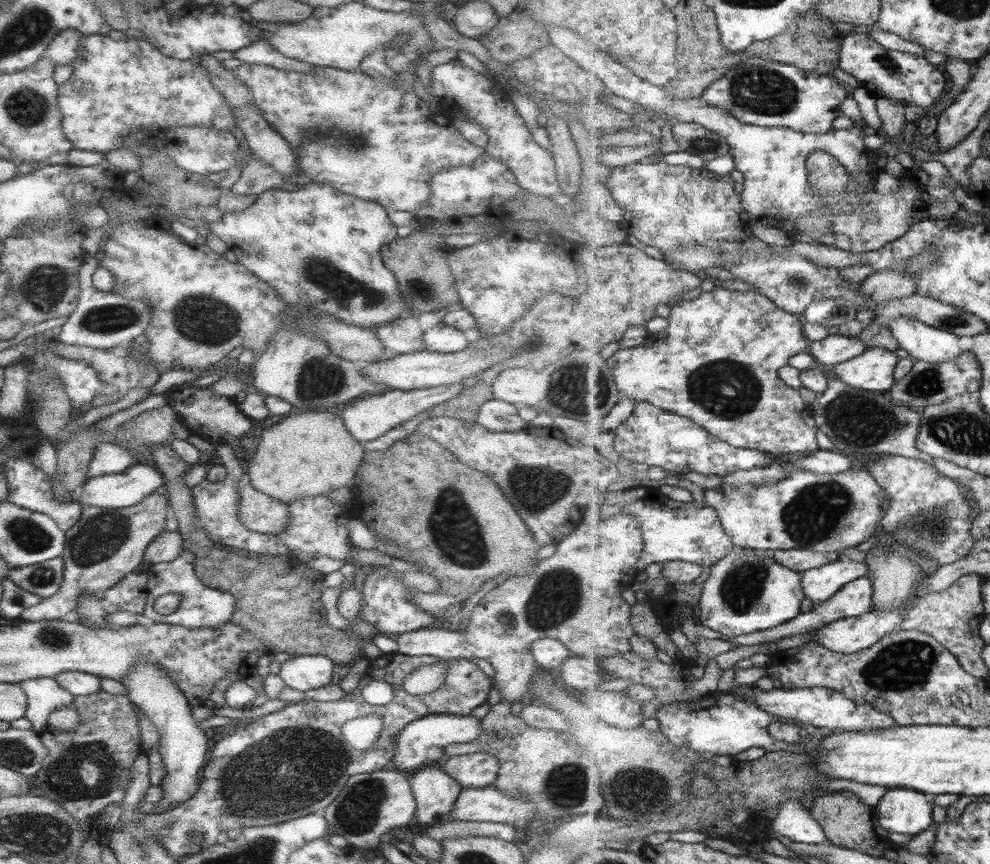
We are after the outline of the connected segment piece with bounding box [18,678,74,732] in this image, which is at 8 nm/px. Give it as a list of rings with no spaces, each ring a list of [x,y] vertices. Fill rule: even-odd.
[[[34,678],[18,682],[25,693],[26,709],[23,718],[31,723],[31,730],[46,727],[47,715],[56,708],[72,704],[72,694],[61,688],[53,678]]]

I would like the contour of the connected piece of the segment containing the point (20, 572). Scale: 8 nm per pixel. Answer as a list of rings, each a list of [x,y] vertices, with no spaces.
[[[59,556],[29,567],[10,568],[6,578],[23,590],[40,598],[51,596],[59,587],[63,576],[63,560]]]

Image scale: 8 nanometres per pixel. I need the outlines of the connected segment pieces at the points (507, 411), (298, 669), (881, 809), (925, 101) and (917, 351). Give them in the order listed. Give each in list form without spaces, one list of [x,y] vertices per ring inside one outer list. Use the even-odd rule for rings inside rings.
[[[489,399],[479,405],[474,422],[491,432],[515,432],[527,423],[517,415],[517,407]]]
[[[293,655],[280,664],[276,674],[284,686],[305,692],[329,683],[333,672],[332,660],[321,655]]]
[[[889,788],[875,806],[881,826],[917,836],[934,823],[933,797],[913,789]]]
[[[847,34],[839,52],[840,68],[867,88],[871,96],[878,98],[896,98],[906,100],[909,105],[931,106],[937,104],[946,95],[947,78],[925,58],[899,50],[887,50],[872,40],[869,34]]]
[[[900,318],[883,324],[892,330],[900,348],[906,350],[914,360],[925,362],[949,362],[964,354],[959,337],[945,329],[933,328],[920,320]]]

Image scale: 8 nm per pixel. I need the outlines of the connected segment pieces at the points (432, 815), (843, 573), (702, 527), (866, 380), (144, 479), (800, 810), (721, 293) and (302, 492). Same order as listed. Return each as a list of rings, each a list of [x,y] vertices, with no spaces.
[[[439,764],[409,773],[408,782],[416,804],[413,819],[417,824],[437,825],[452,820],[452,804],[462,788]]]
[[[843,558],[836,563],[825,564],[820,568],[802,573],[802,587],[805,596],[813,604],[833,598],[847,583],[868,577],[866,562],[854,562]]]
[[[609,492],[606,501],[600,503],[599,510],[594,516],[598,520],[607,521],[621,513],[635,516],[639,528],[643,531],[645,544],[641,560],[637,562],[639,571],[646,571],[647,566],[654,563],[673,561],[691,562],[704,568],[712,568],[736,547],[732,538],[723,529],[717,511],[705,503],[695,505],[693,502],[685,502],[680,503],[678,508],[668,508],[647,496],[631,500],[627,496],[618,497],[615,493]]]
[[[867,347],[861,356],[834,365],[834,373],[839,380],[855,388],[890,391],[897,381],[896,366],[900,360],[887,348]]]
[[[137,462],[117,474],[87,477],[80,486],[79,503],[99,509],[131,507],[153,494],[161,482],[153,466]]]
[[[797,799],[786,800],[771,819],[776,833],[791,841],[805,844],[825,844],[828,836],[821,823],[812,815],[809,808]]]
[[[715,287],[710,292],[698,292],[691,296],[682,298],[671,305],[671,311],[668,317],[668,327],[658,333],[648,334],[645,341],[635,348],[622,348],[618,350],[611,358],[607,359],[611,367],[613,376],[618,384],[623,397],[633,400],[644,400],[668,410],[679,416],[686,416],[700,424],[705,430],[708,430],[713,436],[724,440],[735,448],[746,448],[747,450],[759,450],[770,454],[771,456],[781,454],[791,454],[791,452],[807,452],[807,450],[819,450],[817,444],[817,423],[813,418],[801,420],[803,410],[807,410],[807,402],[803,400],[803,395],[799,394],[800,389],[788,385],[780,377],[780,368],[789,364],[791,356],[797,356],[799,352],[805,352],[810,348],[811,341],[805,336],[803,318],[787,312],[781,308],[775,301],[771,300],[761,293],[758,289],[748,292],[731,292],[723,287]]]
[[[333,410],[305,411],[287,414],[258,433],[253,458],[244,465],[245,479],[255,492],[283,504],[349,486],[364,458],[362,443],[345,430]]]

